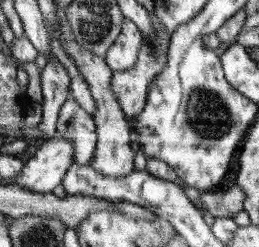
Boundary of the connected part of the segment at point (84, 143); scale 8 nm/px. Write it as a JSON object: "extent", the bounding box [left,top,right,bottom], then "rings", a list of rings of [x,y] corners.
{"extent":[56,93,98,167],"rings":[[[70,93],[59,113],[56,135],[61,135],[73,143],[75,164],[83,167],[91,166],[91,159],[98,145],[97,123],[94,116],[72,99]]]}

